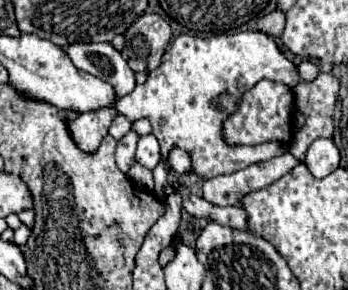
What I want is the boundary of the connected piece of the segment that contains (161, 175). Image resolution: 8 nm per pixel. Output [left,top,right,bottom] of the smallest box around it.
[153,161,167,199]

